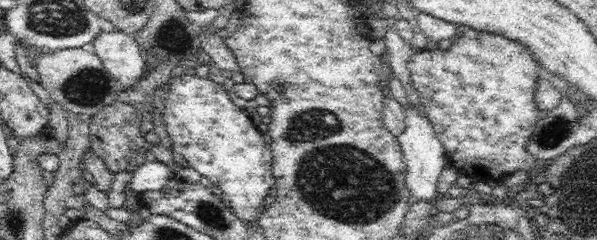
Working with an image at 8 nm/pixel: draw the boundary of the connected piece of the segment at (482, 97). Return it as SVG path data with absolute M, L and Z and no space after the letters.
M475 29L453 39L451 46L450 50L444 51L433 45L421 51L414 50L408 60L412 87L418 91L434 132L444 145L448 164L458 174L468 175L482 183L508 178L519 170L531 174L539 168L537 158L527 148L539 121L535 101L539 66L534 53L518 41L485 31L476 32Z

